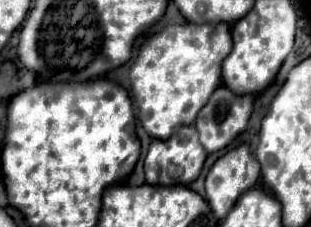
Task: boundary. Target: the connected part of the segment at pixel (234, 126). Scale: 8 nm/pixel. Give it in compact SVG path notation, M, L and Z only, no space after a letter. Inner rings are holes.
M218 87L194 123L206 153L210 155L228 147L240 133L246 131L250 115L252 95L238 97L228 87Z

